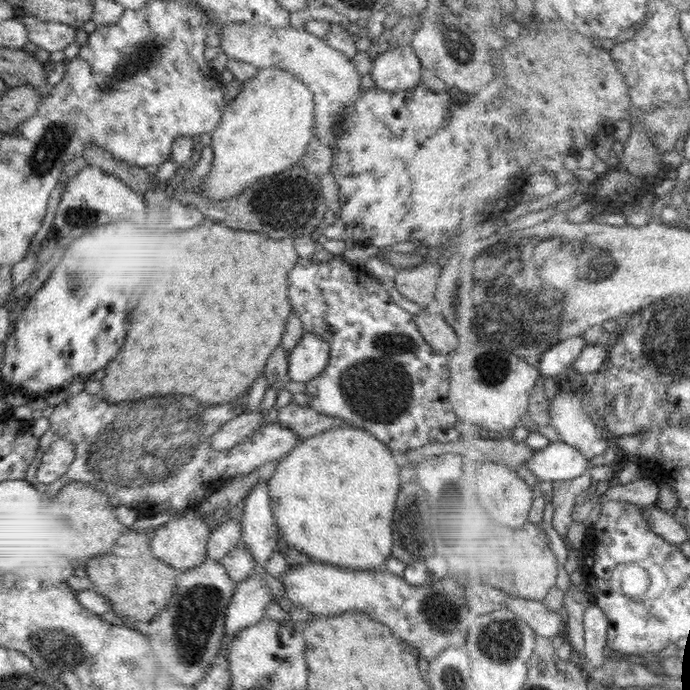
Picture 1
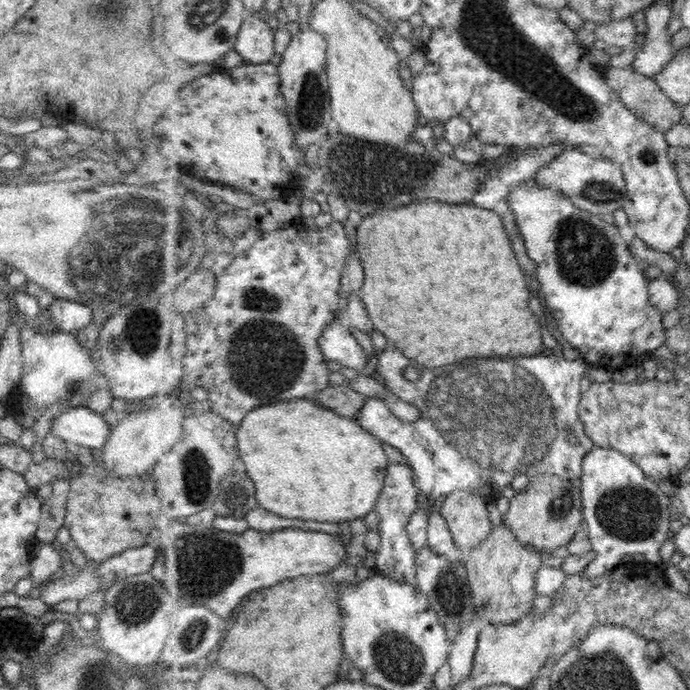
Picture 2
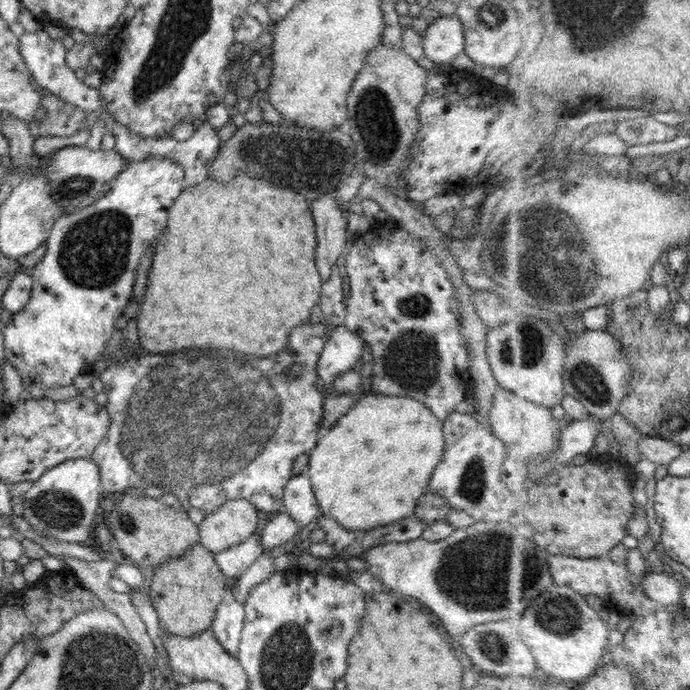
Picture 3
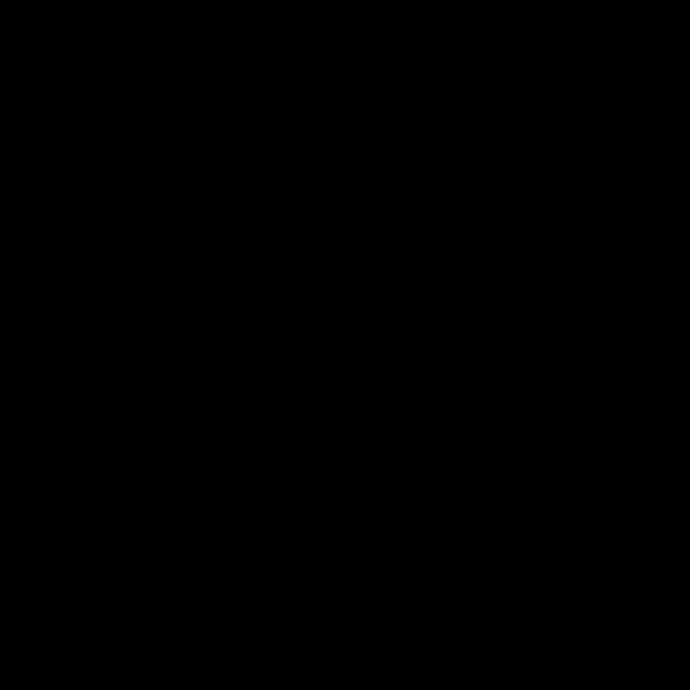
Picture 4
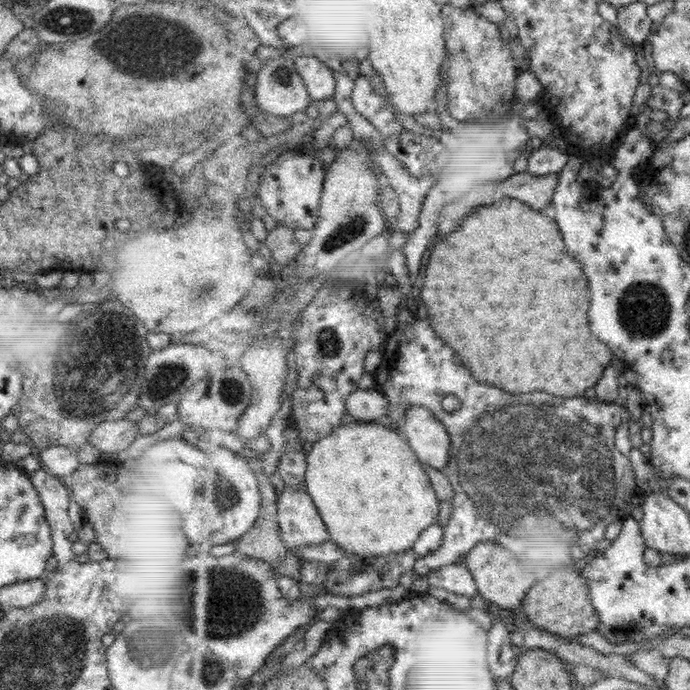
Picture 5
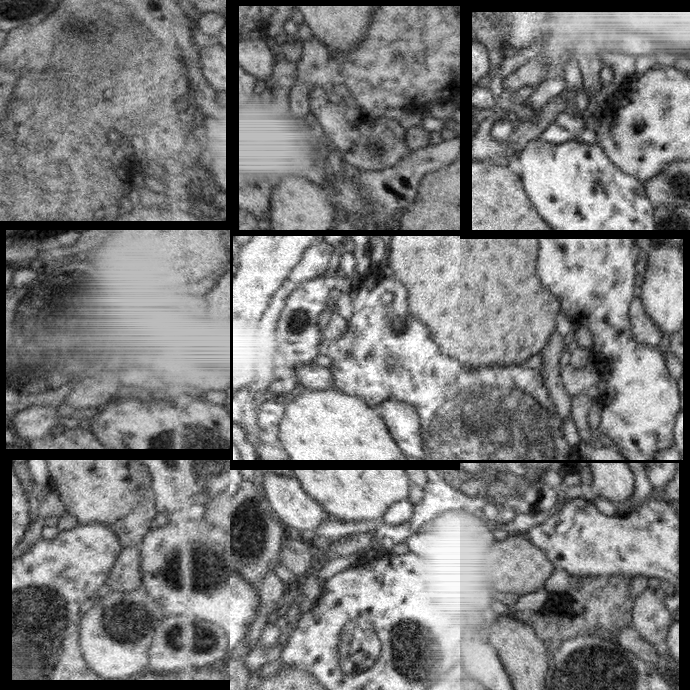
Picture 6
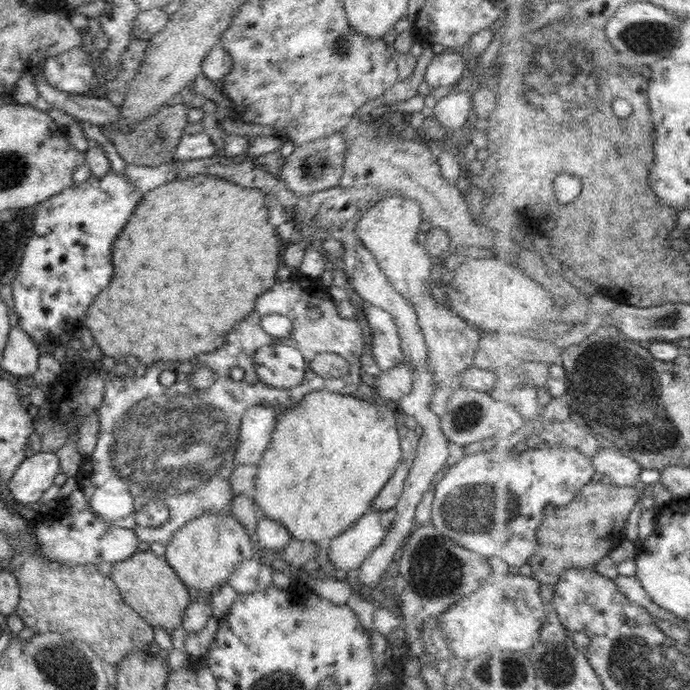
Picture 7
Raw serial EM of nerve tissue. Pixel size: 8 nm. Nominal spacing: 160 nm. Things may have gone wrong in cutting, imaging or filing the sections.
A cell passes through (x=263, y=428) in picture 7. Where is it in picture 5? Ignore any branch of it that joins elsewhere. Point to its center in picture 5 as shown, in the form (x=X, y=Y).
(x=428, y=435)

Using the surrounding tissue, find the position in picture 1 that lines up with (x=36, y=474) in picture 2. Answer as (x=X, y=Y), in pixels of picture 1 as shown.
(x=585, y=510)

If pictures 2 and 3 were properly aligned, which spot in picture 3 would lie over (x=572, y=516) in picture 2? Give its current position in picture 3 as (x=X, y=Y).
(x=119, y=520)

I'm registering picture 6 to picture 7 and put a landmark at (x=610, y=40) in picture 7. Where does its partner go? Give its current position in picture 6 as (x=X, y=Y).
(x=70, y=8)

